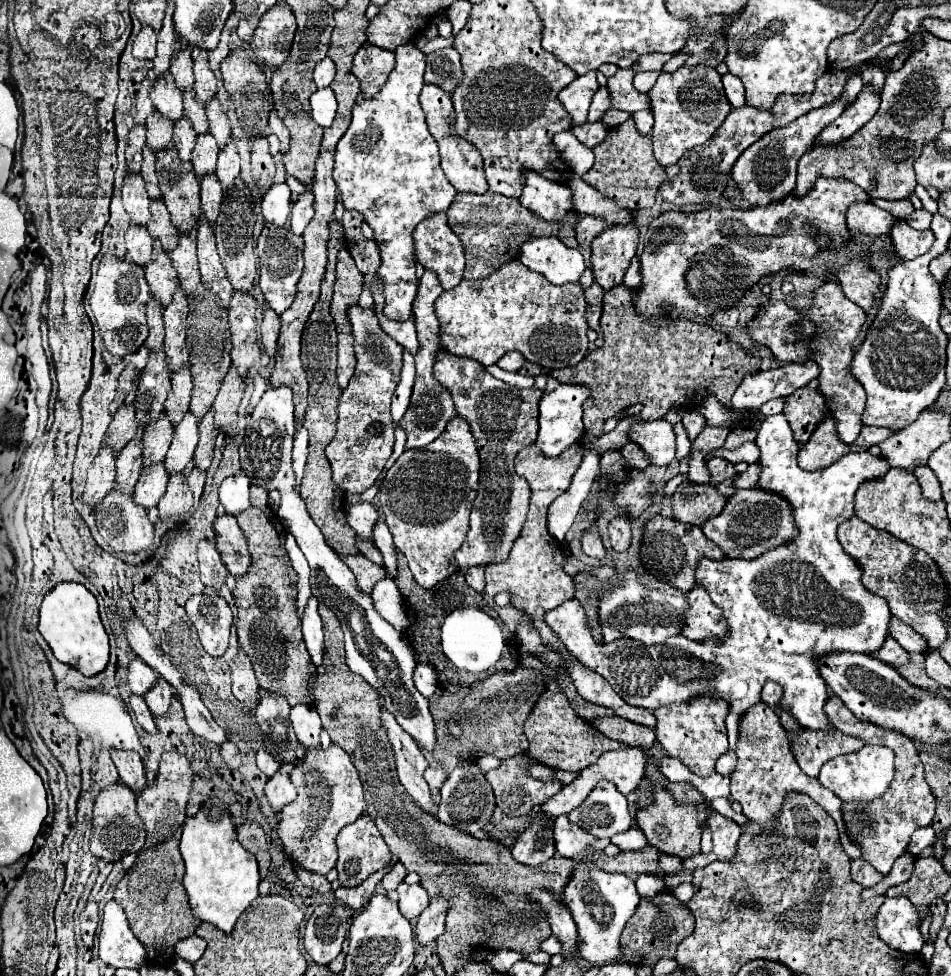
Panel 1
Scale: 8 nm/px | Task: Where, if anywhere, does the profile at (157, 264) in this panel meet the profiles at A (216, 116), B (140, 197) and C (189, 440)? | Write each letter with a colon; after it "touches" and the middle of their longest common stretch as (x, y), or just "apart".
A: apart
B: apart
C: apart

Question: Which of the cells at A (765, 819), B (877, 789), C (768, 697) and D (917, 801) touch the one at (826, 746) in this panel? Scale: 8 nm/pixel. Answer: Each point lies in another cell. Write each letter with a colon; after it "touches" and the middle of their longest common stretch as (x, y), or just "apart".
A: touches (797, 761)
B: touches (837, 756)
C: apart
D: touches (851, 735)

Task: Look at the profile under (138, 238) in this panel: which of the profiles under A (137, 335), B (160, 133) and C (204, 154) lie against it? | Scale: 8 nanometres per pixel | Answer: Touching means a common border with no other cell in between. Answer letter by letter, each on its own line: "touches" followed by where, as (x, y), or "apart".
A: touches (138, 265)
B: apart
C: apart

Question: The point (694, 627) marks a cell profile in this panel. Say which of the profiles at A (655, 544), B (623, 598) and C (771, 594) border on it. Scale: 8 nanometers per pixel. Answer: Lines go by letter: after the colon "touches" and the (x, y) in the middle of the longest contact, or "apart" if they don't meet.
A: touches (690, 588)
B: touches (687, 612)
C: touches (720, 613)

